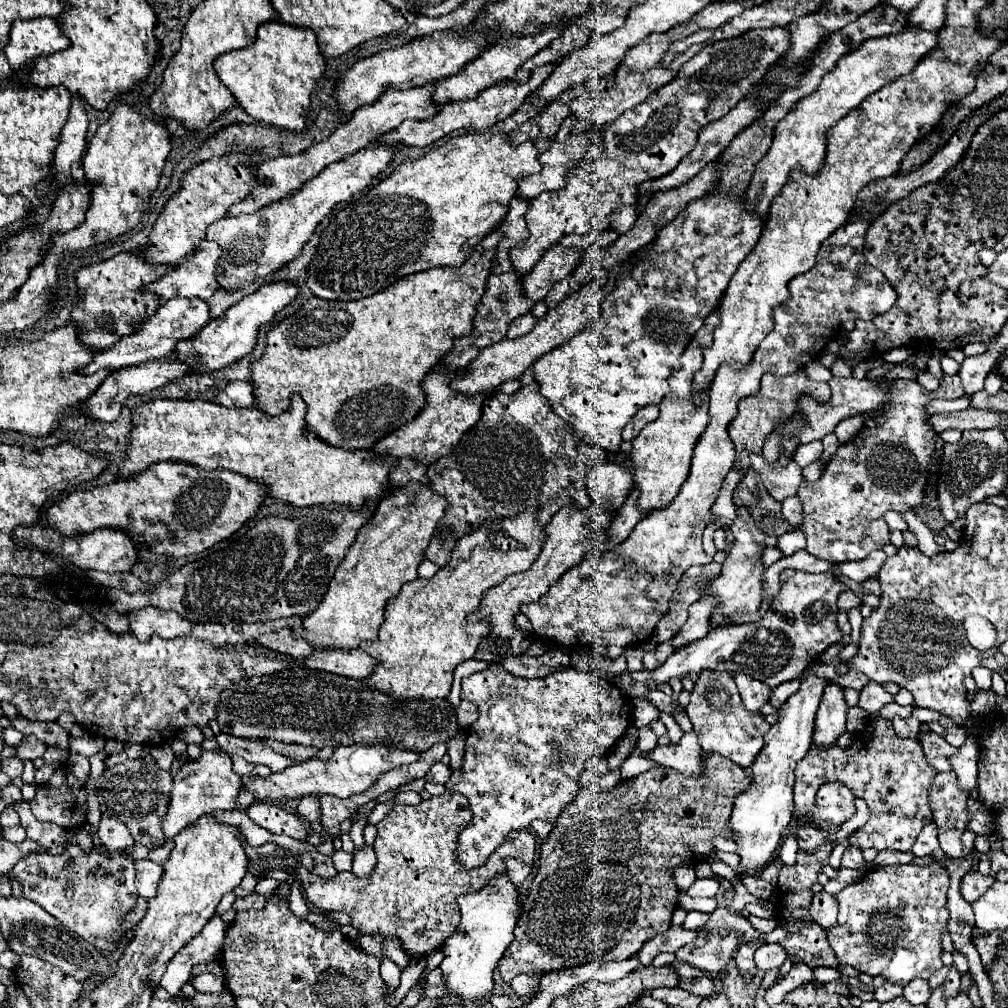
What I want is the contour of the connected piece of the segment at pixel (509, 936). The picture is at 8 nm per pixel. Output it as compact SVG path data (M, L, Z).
M498 874L478 892L468 892L456 898L460 906L462 920L454 934L444 944L444 960L440 964L444 980L448 984L448 994L460 1000L478 1000L490 994L494 988L492 974L498 960L504 956L508 944L514 940L514 926L518 922L518 900L520 890L508 874Z

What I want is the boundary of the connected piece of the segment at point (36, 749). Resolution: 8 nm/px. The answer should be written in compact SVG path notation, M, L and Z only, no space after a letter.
M24 736L22 742L14 746L14 750L16 750L18 760L34 760L46 752L46 744L36 740L34 736Z

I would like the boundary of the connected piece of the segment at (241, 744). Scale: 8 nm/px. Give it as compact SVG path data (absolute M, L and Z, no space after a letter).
M220 732L216 736L216 742L220 750L224 750L226 754L242 756L246 762L252 762L252 764L264 764L272 772L282 772L286 766L292 764L292 760L284 758L282 754L276 754L272 748L268 748L260 740L246 740L246 738L236 738L236 736L228 736Z

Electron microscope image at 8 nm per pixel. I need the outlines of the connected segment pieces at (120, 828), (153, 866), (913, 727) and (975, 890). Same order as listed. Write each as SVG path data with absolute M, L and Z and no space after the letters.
M100 820L100 830L98 830L98 838L100 844L106 846L110 852L116 850L126 850L134 844L128 828L124 824L120 824L118 820Z
M136 860L134 868L140 870L136 874L136 888L138 894L144 898L152 898L156 896L156 882L160 880L158 876L162 874L162 866L152 862L152 860Z
M896 716L894 720L892 720L892 726L894 726L894 730L896 730L896 734L900 736L900 738L910 738L910 740L916 740L918 738L918 734L920 734L920 722L916 720L916 718L900 718L900 716Z
M968 872L962 878L962 896L968 902L978 900L990 886L992 886L992 876L982 876L980 872Z

